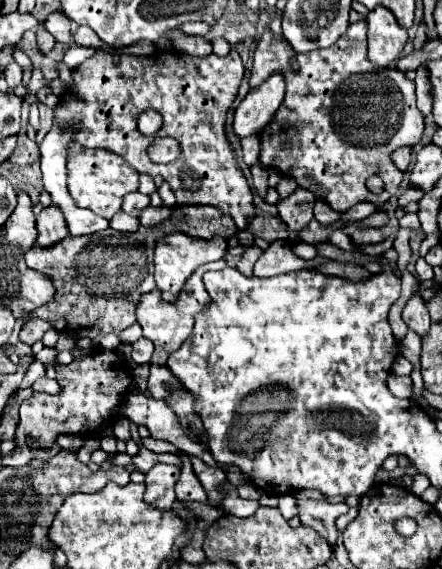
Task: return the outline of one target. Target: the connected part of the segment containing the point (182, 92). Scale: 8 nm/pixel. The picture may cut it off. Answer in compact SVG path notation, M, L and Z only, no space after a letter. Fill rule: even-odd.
M175 50L171 52L155 52L153 56L113 56L107 52L97 52L93 58L85 60L81 66L77 66L71 72L73 86L65 88L61 96L59 108L55 108L55 120L61 128L73 126L75 128L75 142L79 142L85 148L103 148L109 152L115 152L123 156L131 168L135 168L139 174L161 174L165 182L169 182L177 204L211 204L217 210L231 214L235 224L245 230L247 222L253 218L255 206L253 202L253 192L247 186L247 180L243 172L237 166L235 154L225 138L225 118L227 110L231 108L237 88L243 80L243 62L241 56L231 50L227 56L187 56L179 54ZM145 110L157 110L163 116L163 126L155 136L171 136L179 142L181 146L181 156L169 164L153 164L147 156L147 146L153 142L155 136L143 136L137 130L137 116Z

